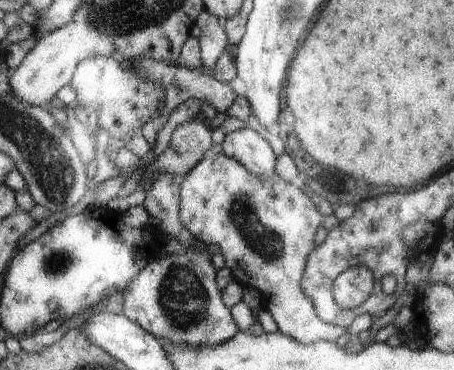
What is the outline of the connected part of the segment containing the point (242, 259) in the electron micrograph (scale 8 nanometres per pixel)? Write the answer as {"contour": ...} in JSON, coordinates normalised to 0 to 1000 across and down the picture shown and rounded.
{"contour":[[[487,411],[438,438],[394,497],[399,603],[443,659],[482,665],[498,722],[513,738],[518,759],[573,789],[579,824],[601,854],[612,895],[674,930],[707,919],[753,922],[764,895],[744,878],[709,870],[689,811],[665,773],[676,703],[698,670],[694,638],[709,611],[709,584],[694,546],[650,492],[626,492],[610,470],[593,484],[564,476],[533,441]]]}

